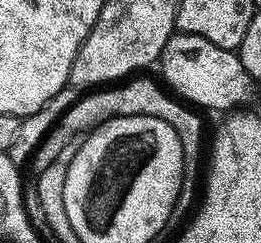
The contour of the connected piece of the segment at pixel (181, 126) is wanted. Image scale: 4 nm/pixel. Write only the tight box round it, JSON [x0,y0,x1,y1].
[32,74,205,218]

